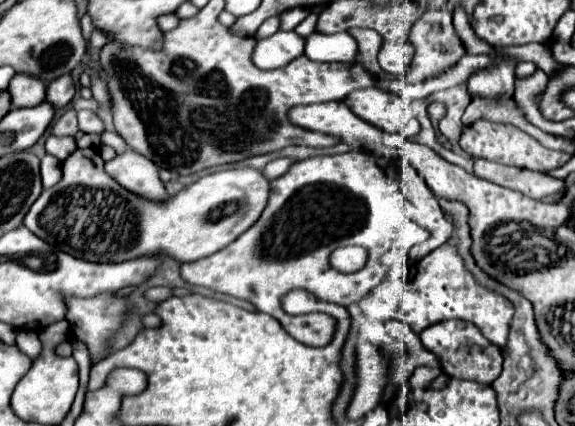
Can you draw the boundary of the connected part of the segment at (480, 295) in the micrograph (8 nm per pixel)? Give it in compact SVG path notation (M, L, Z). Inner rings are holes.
M443 244L431 256L437 256L437 254L439 254L439 264L427 266L427 270L423 270L423 280L419 280L423 284L417 284L417 282L407 284L407 322L411 322L413 332L421 332L423 328L427 328L435 322L441 322L441 320L459 318L459 320L473 322L489 342L503 348L507 344L509 322L515 312L513 302L507 300L505 296L477 284L473 274L469 270L465 270L463 258L459 256L455 246Z

